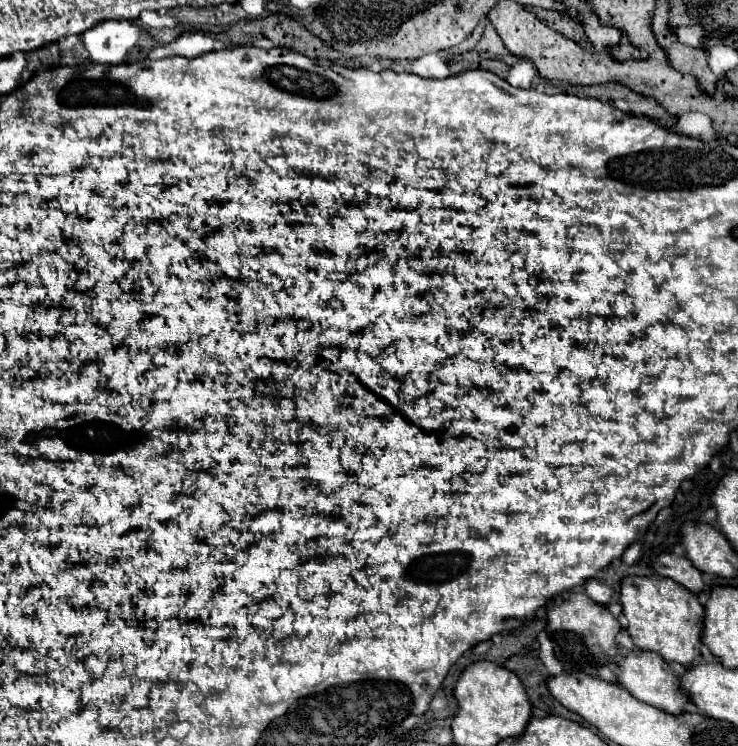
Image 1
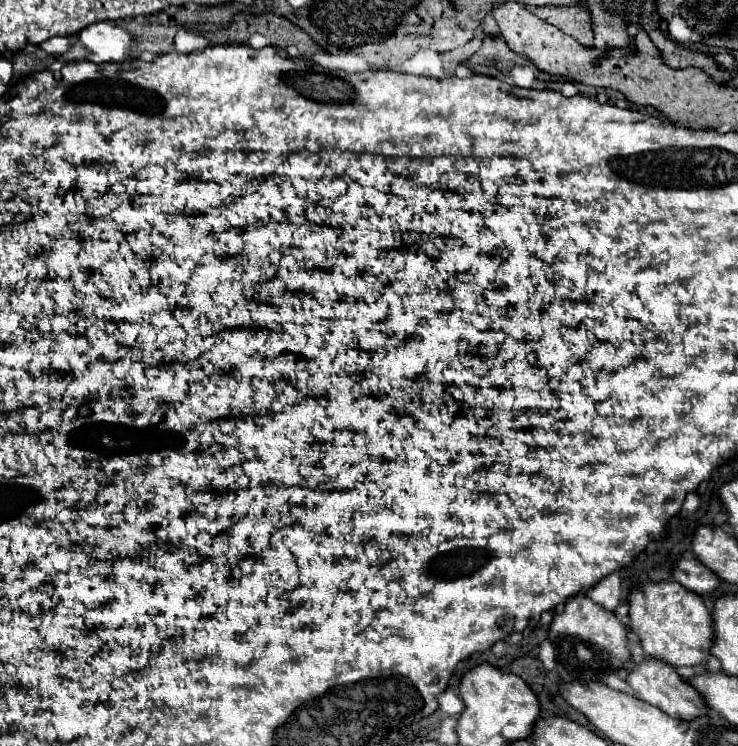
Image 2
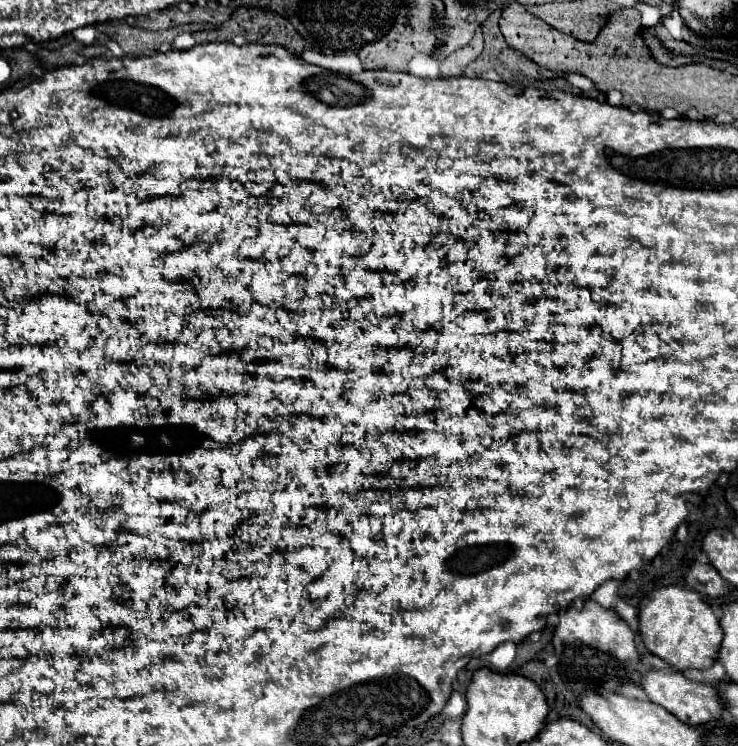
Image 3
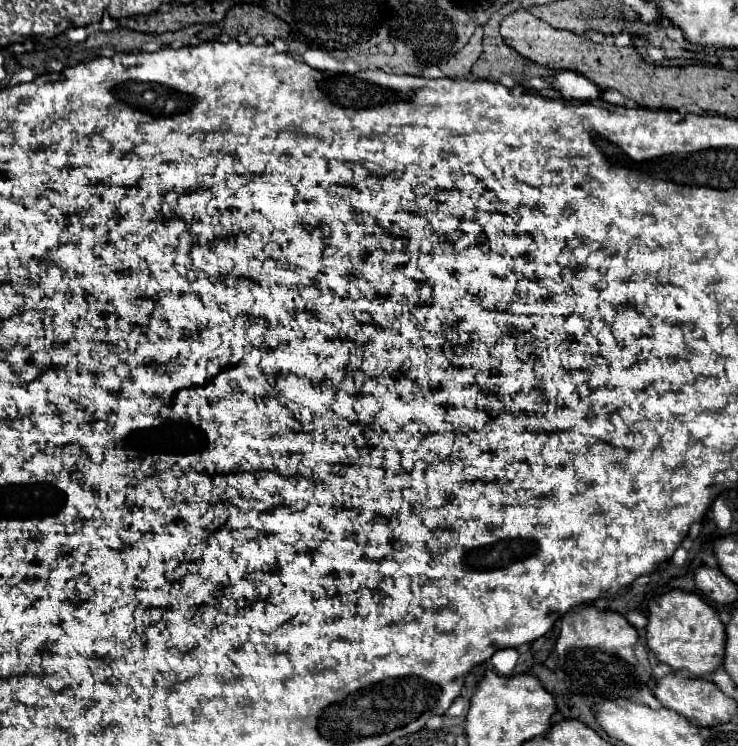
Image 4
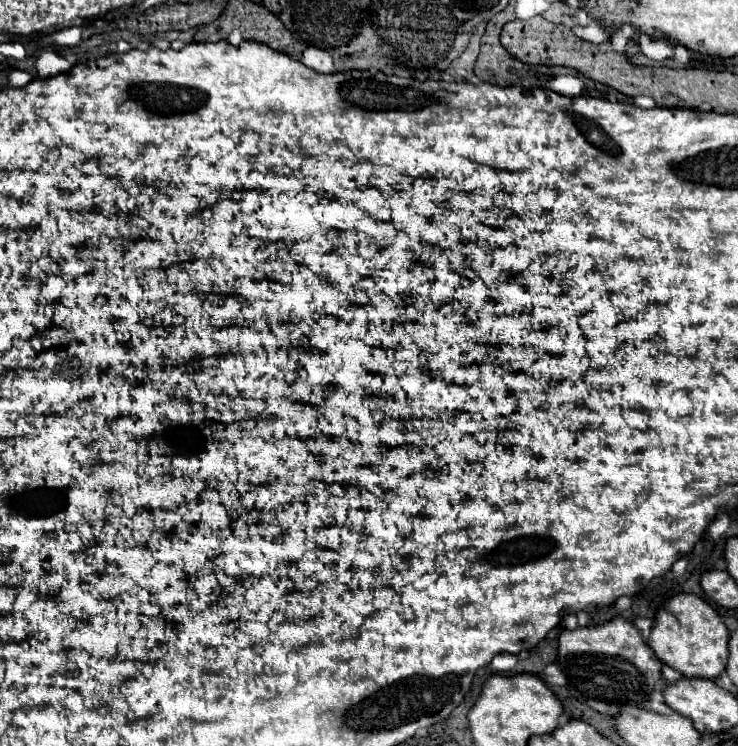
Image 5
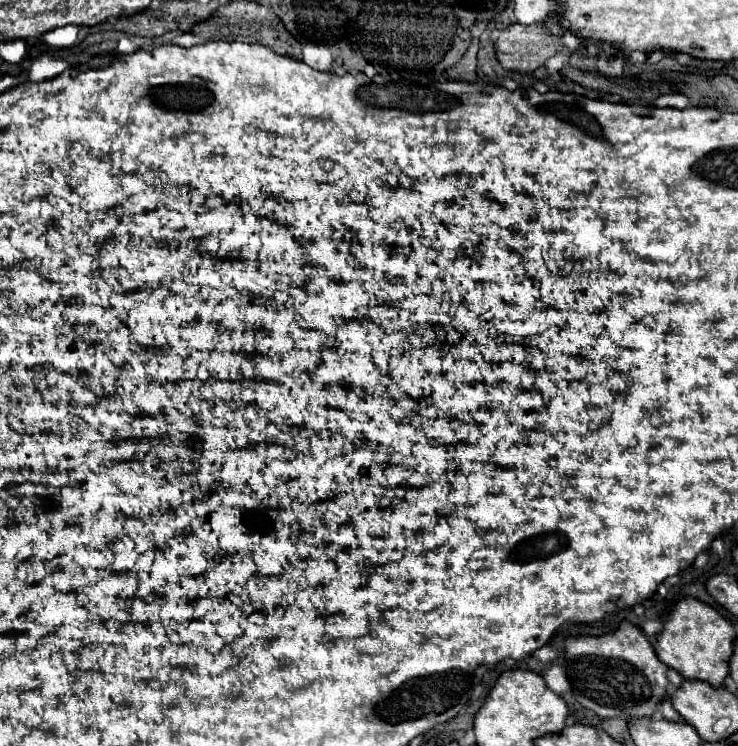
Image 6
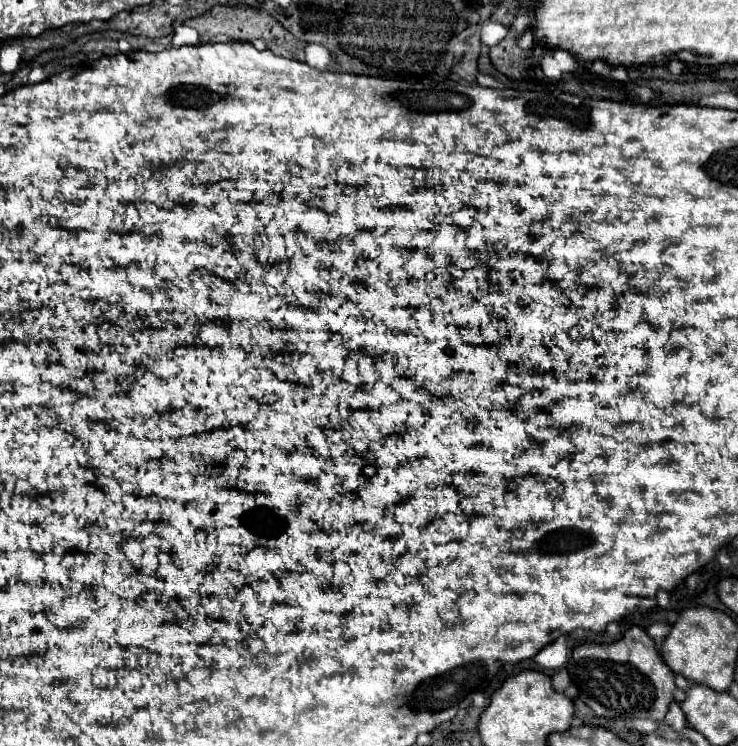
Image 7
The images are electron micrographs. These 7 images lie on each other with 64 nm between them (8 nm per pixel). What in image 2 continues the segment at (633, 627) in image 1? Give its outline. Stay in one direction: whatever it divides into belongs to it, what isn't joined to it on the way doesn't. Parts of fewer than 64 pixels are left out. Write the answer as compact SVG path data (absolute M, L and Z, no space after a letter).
M646 582L630 590L630 628L640 638L642 650L672 666L704 664L712 644L712 618L702 598L678 582Z

